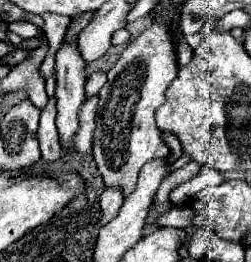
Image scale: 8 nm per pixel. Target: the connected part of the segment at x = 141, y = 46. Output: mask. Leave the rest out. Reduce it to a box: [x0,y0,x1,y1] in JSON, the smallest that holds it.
[92,19,176,197]

